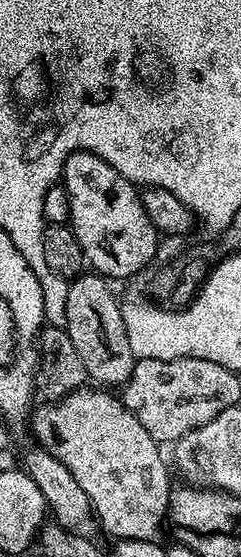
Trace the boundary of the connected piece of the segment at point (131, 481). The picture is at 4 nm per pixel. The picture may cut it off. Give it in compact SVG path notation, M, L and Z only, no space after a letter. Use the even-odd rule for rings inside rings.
M82 387L56 402L49 413L49 433L53 442L48 442L47 448L55 459L59 459L59 463L63 463L63 467L67 467L67 471L71 471L71 475L75 475L75 483L87 491L95 520L102 530L106 529L116 540L158 540L173 490L161 455L162 448L120 398L109 393L112 392L101 387Z

